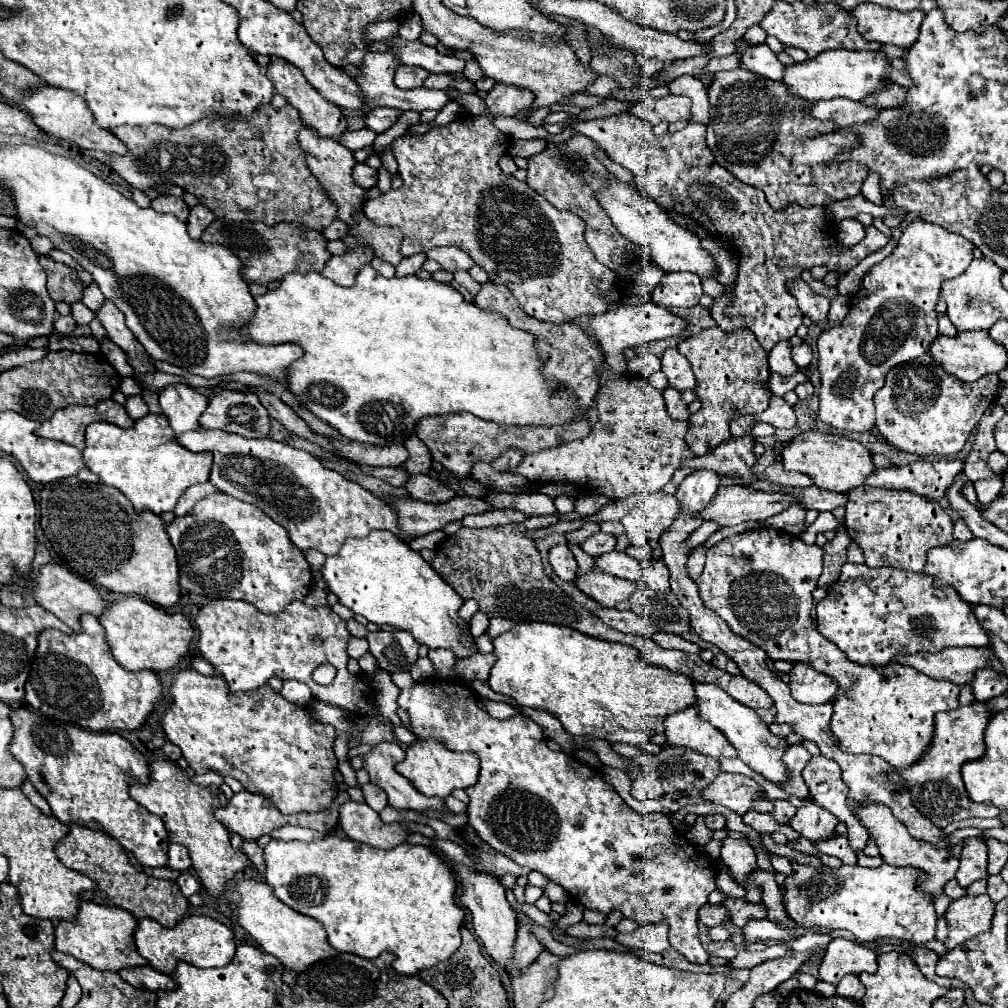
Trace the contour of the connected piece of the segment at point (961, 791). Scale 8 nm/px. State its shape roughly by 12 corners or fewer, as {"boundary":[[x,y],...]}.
{"boundary":[[984,704],[938,712],[918,762],[898,770],[938,828],[996,818],[968,798],[960,768],[984,754]]}

